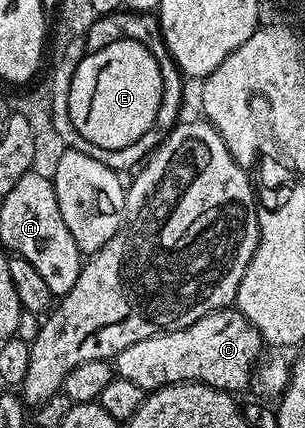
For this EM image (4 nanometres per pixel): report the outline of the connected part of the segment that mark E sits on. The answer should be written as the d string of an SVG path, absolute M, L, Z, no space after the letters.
M121 38L118 42L108 43L98 51L87 52L75 69L71 81L71 90L68 92L68 113L72 119L72 127L88 143L101 149L119 149L128 147L152 127L158 118L162 106L162 81L160 63L153 57L149 44L142 44L132 38Z

